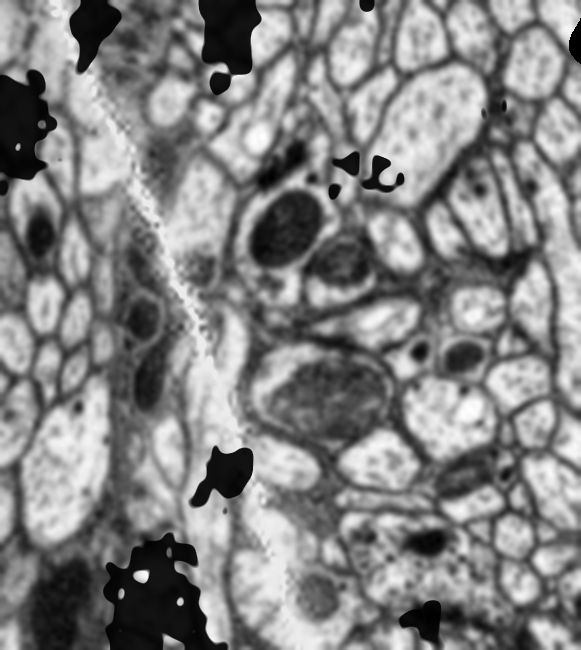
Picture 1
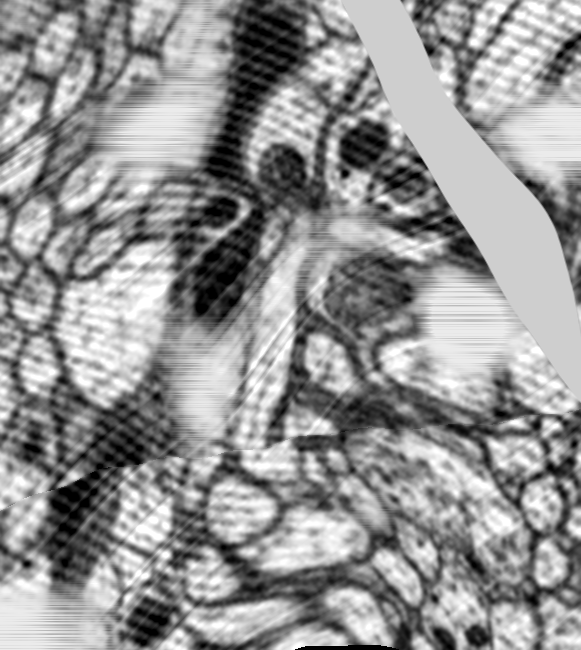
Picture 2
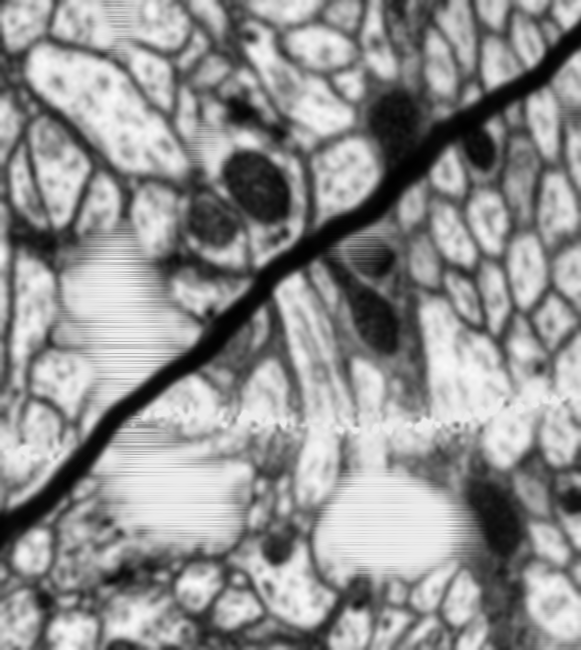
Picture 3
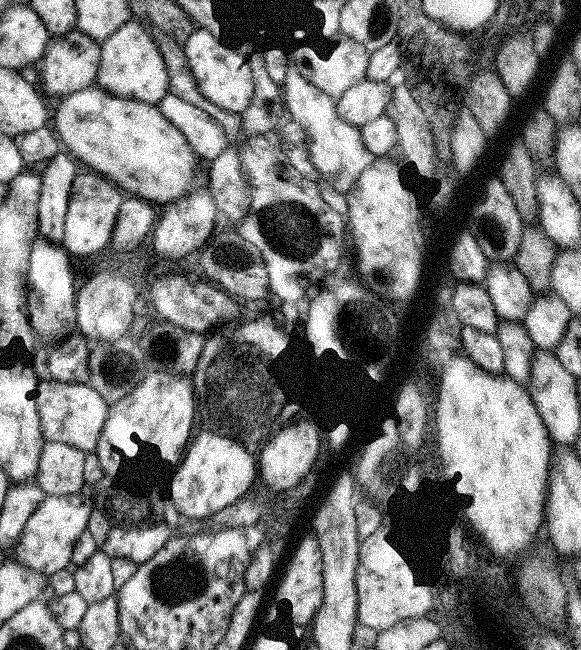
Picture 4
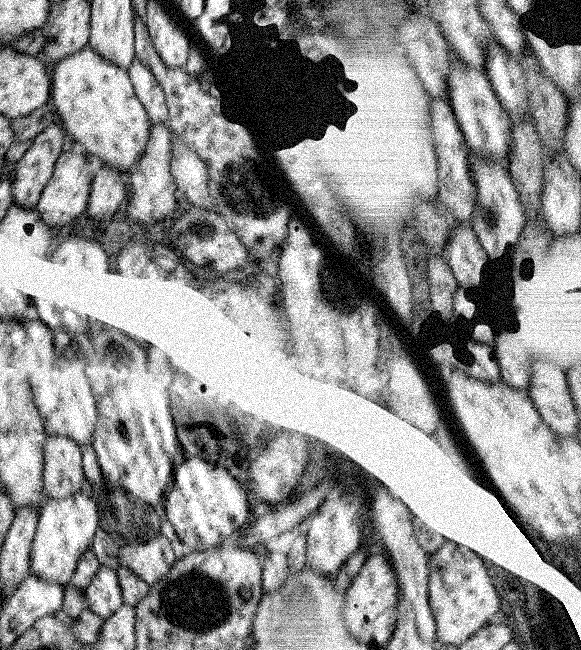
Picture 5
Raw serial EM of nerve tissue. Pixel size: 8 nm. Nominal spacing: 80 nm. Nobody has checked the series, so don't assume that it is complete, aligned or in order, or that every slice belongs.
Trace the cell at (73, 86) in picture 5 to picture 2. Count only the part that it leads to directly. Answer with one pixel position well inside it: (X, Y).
(508, 73)

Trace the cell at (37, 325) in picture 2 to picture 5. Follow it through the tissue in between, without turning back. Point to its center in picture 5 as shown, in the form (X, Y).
(547, 388)

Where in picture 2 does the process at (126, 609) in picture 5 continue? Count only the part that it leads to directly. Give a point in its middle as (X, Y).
(550, 570)

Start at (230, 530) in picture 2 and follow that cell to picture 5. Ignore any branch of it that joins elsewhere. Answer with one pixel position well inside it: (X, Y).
(369, 609)

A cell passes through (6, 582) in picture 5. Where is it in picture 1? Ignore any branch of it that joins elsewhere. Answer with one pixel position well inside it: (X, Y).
(572, 442)

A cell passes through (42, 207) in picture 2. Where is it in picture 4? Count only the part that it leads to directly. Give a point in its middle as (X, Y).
(544, 323)

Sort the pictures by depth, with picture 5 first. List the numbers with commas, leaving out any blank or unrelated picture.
5, 4, 1, 3, 2

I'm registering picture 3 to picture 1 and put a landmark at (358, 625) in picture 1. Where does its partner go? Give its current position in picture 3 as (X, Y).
(239, 572)

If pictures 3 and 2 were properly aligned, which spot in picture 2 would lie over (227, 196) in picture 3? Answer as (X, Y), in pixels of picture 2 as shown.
(391, 152)

